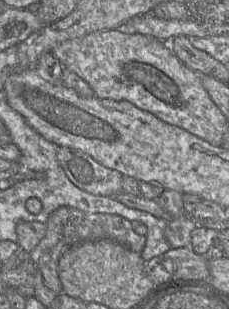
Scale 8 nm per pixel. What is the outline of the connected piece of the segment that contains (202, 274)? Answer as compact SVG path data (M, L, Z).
M187 247L171 248L164 256L175 263L174 281L192 283L210 280L206 256L199 255Z

